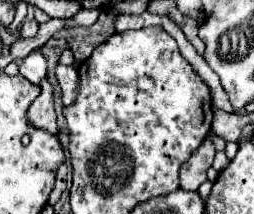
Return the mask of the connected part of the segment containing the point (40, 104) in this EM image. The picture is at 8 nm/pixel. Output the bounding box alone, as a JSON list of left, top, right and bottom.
[27,78,57,134]

